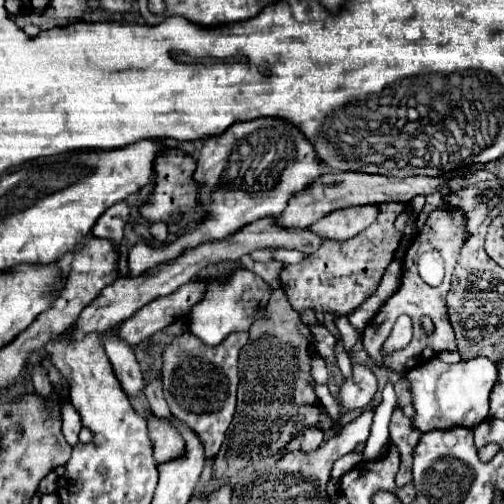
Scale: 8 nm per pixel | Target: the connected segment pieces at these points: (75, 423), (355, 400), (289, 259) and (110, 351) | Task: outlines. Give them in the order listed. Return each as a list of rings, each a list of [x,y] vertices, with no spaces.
[[[61,402],[61,424],[63,424],[63,436],[69,445],[75,446],[79,442],[79,430],[81,430],[81,418],[79,412],[71,406],[71,402]]]
[[[353,364],[353,376],[343,382],[339,400],[343,404],[343,410],[353,410],[367,406],[375,396],[375,392],[377,392],[377,380],[373,372],[365,366]]]
[[[275,250],[275,260],[283,262],[283,264],[293,264],[293,262],[301,262],[305,260],[307,254],[299,252],[299,250]]]
[[[111,330],[105,336],[107,336],[105,352],[113,364],[113,372],[115,372],[117,380],[121,382],[121,388],[131,398],[137,398],[145,390],[145,382],[143,382],[143,376],[141,376],[141,370],[139,370],[133,350],[125,342],[117,340],[111,334]]]

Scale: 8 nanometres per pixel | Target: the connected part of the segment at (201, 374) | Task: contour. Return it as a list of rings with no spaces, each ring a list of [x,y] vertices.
[[[183,332],[163,352],[163,392],[171,412],[193,428],[205,446],[205,456],[213,458],[235,414],[235,394],[239,384],[237,360],[239,348],[245,346],[247,332],[229,334],[219,346],[205,346],[195,336]]]

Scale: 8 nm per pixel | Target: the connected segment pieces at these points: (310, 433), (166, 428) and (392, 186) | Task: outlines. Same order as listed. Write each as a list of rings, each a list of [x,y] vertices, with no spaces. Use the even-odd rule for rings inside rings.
[[[313,428],[313,430],[305,430],[305,438],[303,438],[303,444],[301,444],[301,450],[303,452],[313,452],[321,446],[323,442],[323,432]]]
[[[151,416],[149,418],[149,436],[153,442],[157,464],[183,454],[183,438],[171,424],[159,422],[155,416]]]
[[[325,172],[321,178],[317,178],[311,186],[307,186],[303,192],[295,194],[287,208],[283,210],[281,218],[275,220],[279,226],[291,226],[291,228],[307,228],[315,224],[325,214],[349,208],[349,206],[363,206],[363,204],[383,204],[383,202],[403,202],[407,204],[415,196],[433,194],[439,190],[439,186],[447,182],[447,178],[431,178],[431,176],[411,176],[411,178],[387,178],[387,176],[375,176],[375,174],[359,174],[359,172]]]

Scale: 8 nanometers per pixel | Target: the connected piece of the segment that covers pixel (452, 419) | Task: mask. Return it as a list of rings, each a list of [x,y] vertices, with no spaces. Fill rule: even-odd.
[[[487,356],[461,360],[457,364],[445,364],[439,358],[433,358],[431,362],[419,364],[405,376],[413,386],[413,406],[415,406],[413,426],[419,428],[421,432],[429,432],[429,430],[449,430],[455,426],[473,428],[479,422],[483,422],[489,410],[489,392],[497,382],[499,368]]]

